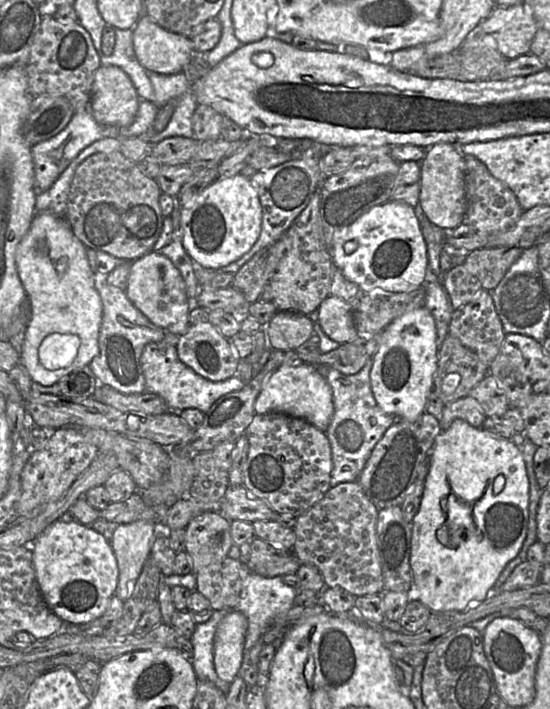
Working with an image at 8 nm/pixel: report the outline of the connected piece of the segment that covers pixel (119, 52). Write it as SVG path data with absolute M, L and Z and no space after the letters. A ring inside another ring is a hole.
M115 28L115 45L110 55L103 53L103 61L109 62L110 65L120 67L130 77L140 99L154 101L155 93L151 84L148 71L138 61L133 48L133 30Z

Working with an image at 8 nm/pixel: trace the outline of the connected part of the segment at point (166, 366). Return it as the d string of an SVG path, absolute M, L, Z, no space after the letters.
M165 332L162 341L147 344L140 356L146 391L161 397L170 411L181 412L187 408L195 408L206 413L219 398L244 387L244 382L237 375L219 382L213 382L198 375L180 361L177 355L178 341L178 335Z

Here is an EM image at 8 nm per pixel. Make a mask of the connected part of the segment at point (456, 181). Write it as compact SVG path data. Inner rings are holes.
M437 143L428 148L420 162L419 204L433 224L445 231L452 231L464 222L466 211L465 161L459 146L450 143Z

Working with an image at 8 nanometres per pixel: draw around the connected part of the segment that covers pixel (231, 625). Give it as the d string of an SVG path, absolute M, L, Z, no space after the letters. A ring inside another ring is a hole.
M235 609L230 610L217 626L213 663L217 676L225 682L233 682L241 667L247 628L246 616Z

